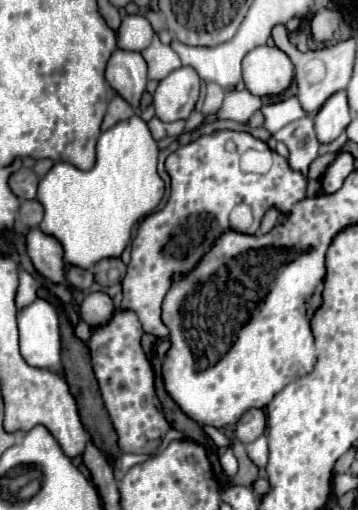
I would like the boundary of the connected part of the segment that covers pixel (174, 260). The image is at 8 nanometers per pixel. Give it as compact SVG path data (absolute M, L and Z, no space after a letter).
M215 130L187 146L181 146L165 160L165 170L171 176L169 200L163 210L149 214L141 222L137 236L133 238L131 262L123 278L125 288L121 308L133 310L147 334L159 338L169 336L169 330L165 330L165 324L161 322L161 302L171 286L171 274L189 272L215 238L229 230L229 212L233 206L247 204L253 210L253 224L249 228L249 234L253 234L271 206L277 206L287 214L293 204L305 198L305 176L291 170L287 160L281 156L275 156L275 162L265 176L243 174L239 158L247 148L267 150L267 144L253 138L249 132Z

